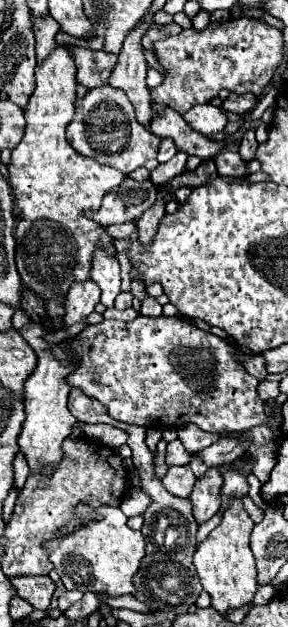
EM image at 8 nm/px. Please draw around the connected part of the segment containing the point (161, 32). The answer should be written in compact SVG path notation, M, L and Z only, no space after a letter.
M151 23L151 27L147 29L147 33L143 35L143 47L145 49L151 49L151 45L159 39L165 39L169 35L177 35L181 31L181 27L177 23L169 23L169 25L157 25L157 23Z

